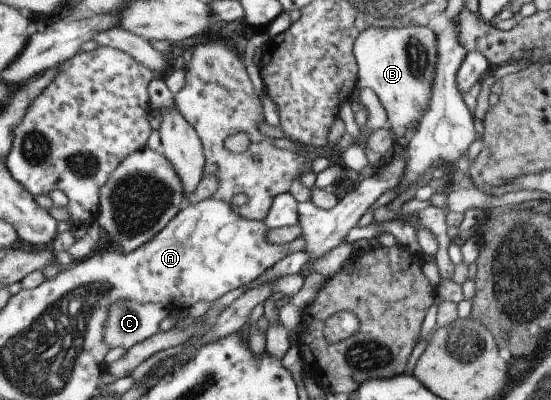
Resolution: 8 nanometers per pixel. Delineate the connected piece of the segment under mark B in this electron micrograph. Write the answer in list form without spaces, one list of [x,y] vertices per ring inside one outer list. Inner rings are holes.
[[[406,25],[406,27],[388,27],[388,29],[386,29],[386,27],[384,27],[384,29],[382,29],[382,27],[370,27],[370,29],[366,29],[366,31],[364,31],[364,33],[358,37],[358,41],[356,41],[355,55],[359,66],[359,88],[370,88],[376,93],[382,107],[384,107],[384,111],[386,111],[387,121],[390,123],[390,131],[394,133],[394,137],[398,143],[404,143],[404,135],[406,135],[408,127],[417,124],[416,129],[419,128],[424,114],[430,107],[434,93],[434,81],[436,81],[436,65],[438,65],[440,61],[437,41],[437,35],[435,35],[434,31],[432,31],[432,29],[426,25]]]

